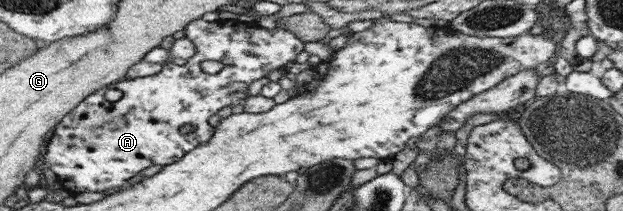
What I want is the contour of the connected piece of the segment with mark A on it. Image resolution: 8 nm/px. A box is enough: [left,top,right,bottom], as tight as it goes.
[44,18,304,195]

